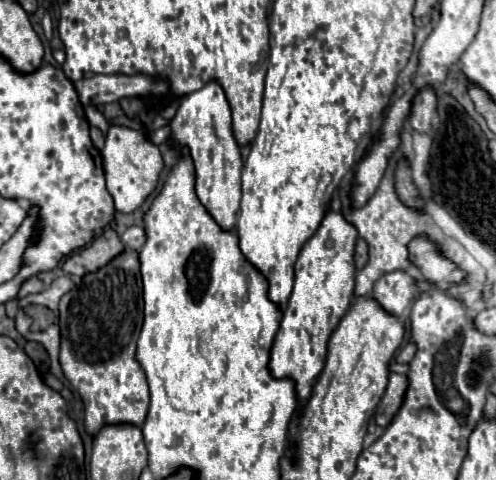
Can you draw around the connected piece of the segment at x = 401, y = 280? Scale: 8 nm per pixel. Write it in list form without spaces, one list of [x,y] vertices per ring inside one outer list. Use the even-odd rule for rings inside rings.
[[[405,271],[385,273],[373,287],[373,297],[381,303],[381,307],[393,315],[401,315],[419,293],[417,281]]]

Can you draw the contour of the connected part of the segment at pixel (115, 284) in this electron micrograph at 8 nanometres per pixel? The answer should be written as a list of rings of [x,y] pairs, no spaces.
[[[129,249],[115,257],[97,273],[83,277],[59,303],[61,311],[61,367],[65,379],[81,395],[85,405],[85,431],[95,437],[103,425],[137,425],[141,427],[149,409],[149,387],[145,373],[135,359],[135,345],[143,325],[143,283],[139,257]]]

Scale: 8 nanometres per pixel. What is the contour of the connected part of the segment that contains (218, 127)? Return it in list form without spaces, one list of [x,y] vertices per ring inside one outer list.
[[[217,81],[183,97],[175,119],[169,121],[177,147],[189,147],[195,161],[195,193],[223,229],[233,229],[241,201],[241,151],[231,127],[231,107]]]

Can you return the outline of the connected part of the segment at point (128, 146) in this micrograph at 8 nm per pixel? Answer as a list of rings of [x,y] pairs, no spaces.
[[[109,125],[105,147],[101,151],[103,155],[103,169],[105,169],[105,181],[107,191],[117,203],[115,209],[121,213],[135,211],[147,195],[155,189],[159,173],[163,169],[163,159],[159,153],[159,147],[153,145],[147,137],[147,131],[135,131],[121,125]]]

